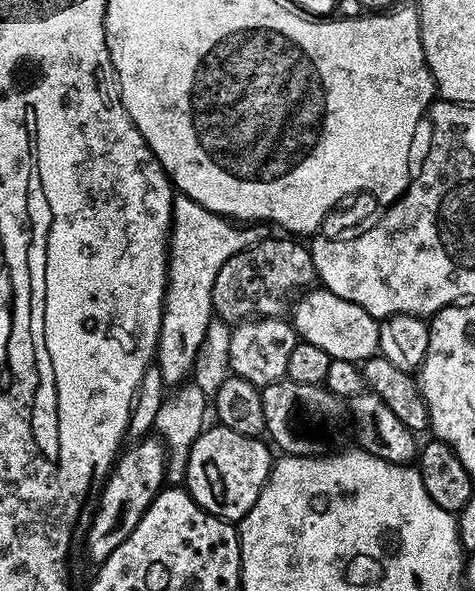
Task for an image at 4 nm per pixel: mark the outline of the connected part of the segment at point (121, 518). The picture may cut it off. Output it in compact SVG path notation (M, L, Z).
M149 434L130 444L119 453L112 471L103 481L104 489L100 492L92 525L88 528L88 556L96 566L103 564L110 554L114 554L114 550L118 550L118 546L122 546L122 542L126 542L126 538L130 538L130 534L134 534L134 526L142 522L142 514L146 514L150 502L154 502L166 484L164 475L168 469L168 452L163 440Z

